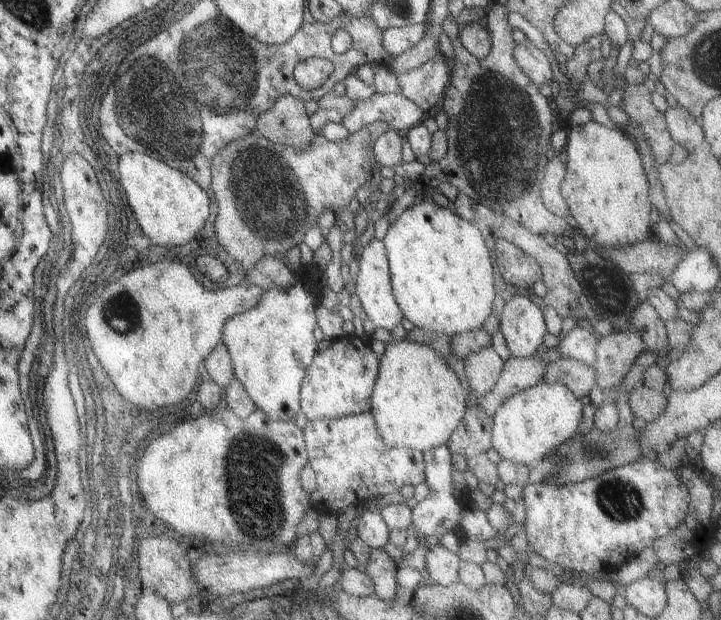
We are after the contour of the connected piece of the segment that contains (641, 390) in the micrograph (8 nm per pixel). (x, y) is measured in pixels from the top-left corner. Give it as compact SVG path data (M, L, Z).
M641 385L631 390L626 397L630 413L648 423L655 420L665 410L666 393Z

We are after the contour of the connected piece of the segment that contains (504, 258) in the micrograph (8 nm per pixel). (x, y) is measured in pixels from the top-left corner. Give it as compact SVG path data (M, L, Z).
M497 238L493 250L493 265L506 283L531 290L533 283L542 277L535 261L507 240Z

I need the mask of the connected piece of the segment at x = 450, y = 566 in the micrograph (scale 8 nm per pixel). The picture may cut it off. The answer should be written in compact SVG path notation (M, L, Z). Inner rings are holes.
M439 544L426 548L424 564L426 574L435 584L447 586L458 582L459 561L456 553L445 550Z

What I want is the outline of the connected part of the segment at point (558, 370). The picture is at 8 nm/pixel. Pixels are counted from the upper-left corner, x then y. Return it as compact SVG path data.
M561 357L548 361L539 382L556 382L569 389L575 398L585 401L596 383L592 366L577 360Z

